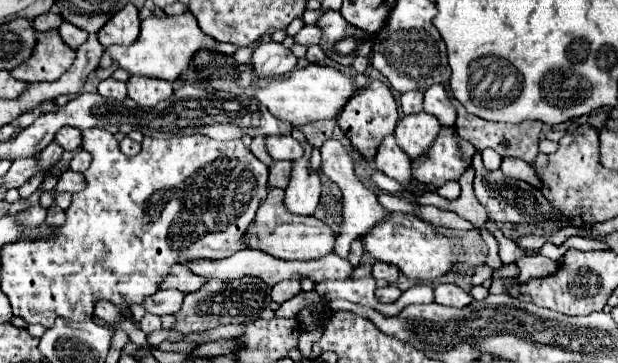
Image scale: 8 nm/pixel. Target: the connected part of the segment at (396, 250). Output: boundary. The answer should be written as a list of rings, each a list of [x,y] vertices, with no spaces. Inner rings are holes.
[[[390,212],[384,216],[376,226],[372,226],[364,236],[362,236],[366,252],[386,264],[394,264],[400,268],[400,272],[410,278],[410,280],[422,280],[422,282],[432,282],[444,274],[448,274],[458,260],[458,240],[448,238],[444,234],[438,234],[430,224],[422,222],[414,214],[406,212]]]

